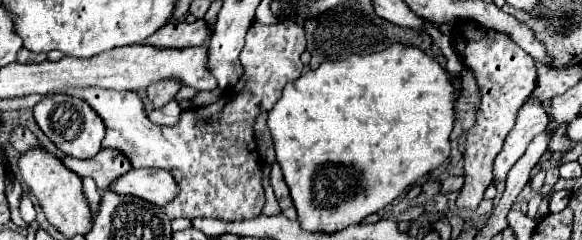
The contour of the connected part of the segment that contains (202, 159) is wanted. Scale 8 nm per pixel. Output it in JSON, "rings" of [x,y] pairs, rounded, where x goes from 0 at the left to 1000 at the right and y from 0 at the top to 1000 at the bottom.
{"rings":[[[481,88],[471,104],[447,104],[433,96],[423,146],[423,188],[412,221],[412,254],[419,279],[419,304],[412,338],[399,363],[388,371],[385,396],[357,438],[357,446],[337,446],[337,454],[320,454],[313,463],[313,488],[306,521],[299,529],[278,529],[265,521],[251,454],[244,438],[244,404],[234,379],[189,379],[189,371],[172,371],[172,363],[151,363],[151,371],[134,371],[134,363],[117,363],[107,379],[89,379],[89,388],[110,388],[124,404],[137,404],[148,421],[179,504],[182,521],[182,571],[175,579],[175,621],[203,621],[213,654],[220,654],[223,688],[230,704],[285,704],[296,721],[302,746],[309,804],[285,854],[285,896],[292,913],[299,904],[364,904],[364,913],[381,913],[381,921],[416,921],[426,904],[443,904],[450,888],[454,854],[454,796],[450,796],[450,696],[447,696],[447,654],[440,629],[440,588],[436,588],[436,496],[450,463],[464,463],[481,404],[485,371],[491,346],[502,346],[515,321],[522,267],[515,254],[515,229],[526,204],[526,154],[522,121],[505,96],[505,88]]]}

